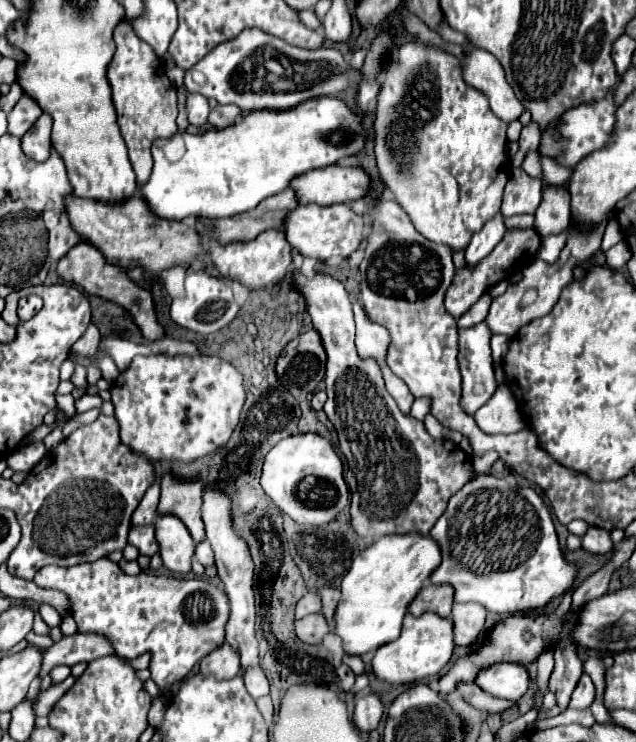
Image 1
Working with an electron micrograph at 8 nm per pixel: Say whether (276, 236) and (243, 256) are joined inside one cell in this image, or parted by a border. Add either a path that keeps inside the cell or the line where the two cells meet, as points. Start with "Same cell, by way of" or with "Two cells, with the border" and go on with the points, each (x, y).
Same cell, by way of (269, 252)

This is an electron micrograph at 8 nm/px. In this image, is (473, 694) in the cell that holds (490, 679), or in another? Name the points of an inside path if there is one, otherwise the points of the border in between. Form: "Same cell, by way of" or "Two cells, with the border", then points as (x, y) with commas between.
Two cells, with the border (475, 682), (486, 693), (515, 702)

